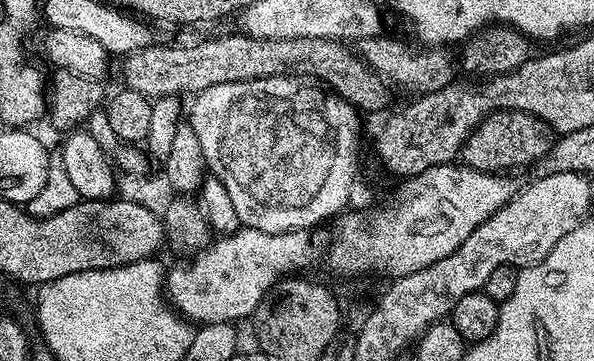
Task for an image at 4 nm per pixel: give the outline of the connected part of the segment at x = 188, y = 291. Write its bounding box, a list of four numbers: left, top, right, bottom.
[165,227,312,326]

